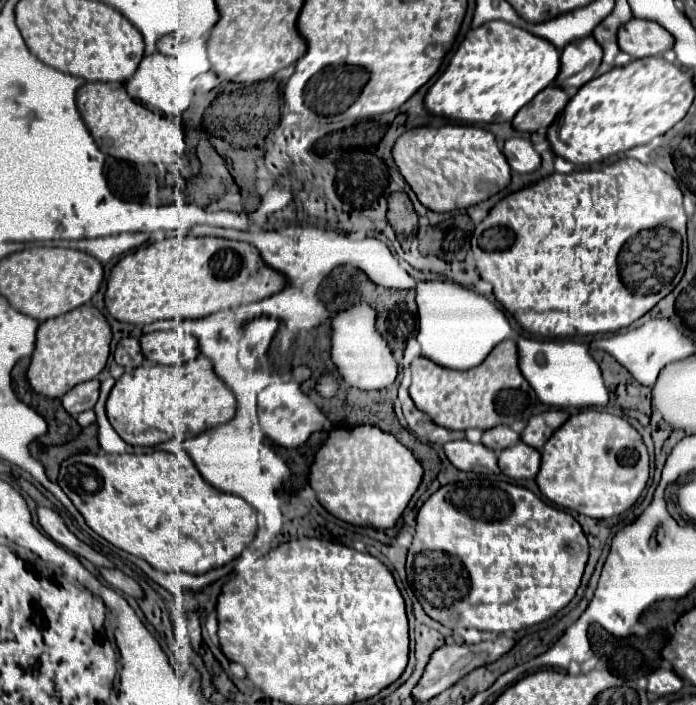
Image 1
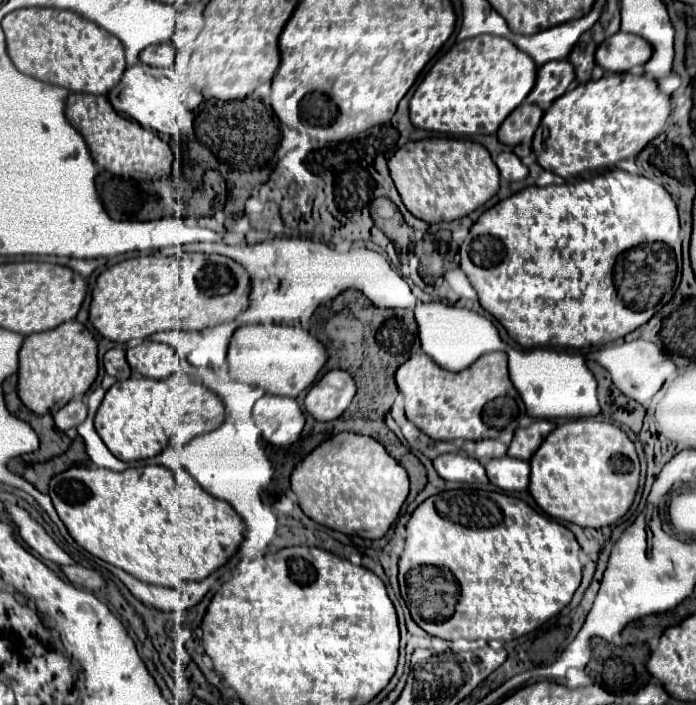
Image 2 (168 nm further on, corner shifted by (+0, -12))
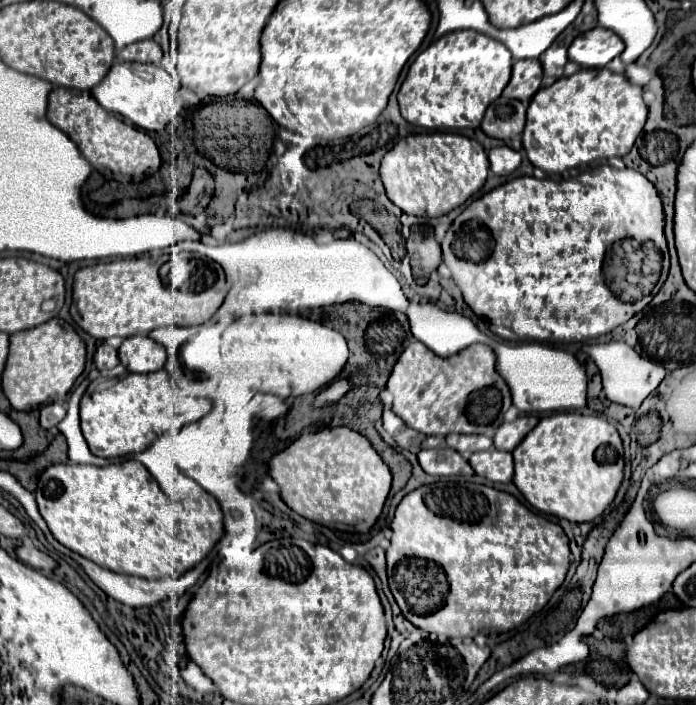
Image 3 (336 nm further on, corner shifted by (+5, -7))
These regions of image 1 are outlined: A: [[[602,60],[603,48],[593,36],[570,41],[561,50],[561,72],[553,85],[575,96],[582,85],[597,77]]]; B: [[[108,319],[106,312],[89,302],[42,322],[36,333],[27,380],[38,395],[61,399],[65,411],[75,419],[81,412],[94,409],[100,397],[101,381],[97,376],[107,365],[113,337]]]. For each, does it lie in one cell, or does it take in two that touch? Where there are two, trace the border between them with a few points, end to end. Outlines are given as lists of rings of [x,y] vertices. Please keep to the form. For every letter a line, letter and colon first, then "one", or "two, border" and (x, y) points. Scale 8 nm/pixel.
A: one
B: two, border (96, 378), (81, 381), (74, 385), (61, 399)

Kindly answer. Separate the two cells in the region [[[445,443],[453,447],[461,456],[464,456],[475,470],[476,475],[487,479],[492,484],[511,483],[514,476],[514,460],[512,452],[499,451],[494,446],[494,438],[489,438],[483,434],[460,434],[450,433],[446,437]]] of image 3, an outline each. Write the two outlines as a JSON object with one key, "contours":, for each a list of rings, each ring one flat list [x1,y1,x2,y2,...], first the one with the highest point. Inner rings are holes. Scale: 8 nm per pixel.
{"contours":[[[450,433,446,437,445,443,453,447,461,456,468,459,476,451,486,451,494,446,494,438,489,438,483,434,460,434]],[[493,446,486,451,476,451,467,459,476,475,492,484,511,483,514,476,512,452,499,451]]]}

